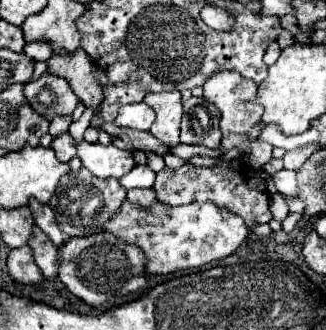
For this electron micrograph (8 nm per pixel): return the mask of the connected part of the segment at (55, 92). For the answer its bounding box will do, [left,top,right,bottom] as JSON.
[24,72,78,120]

